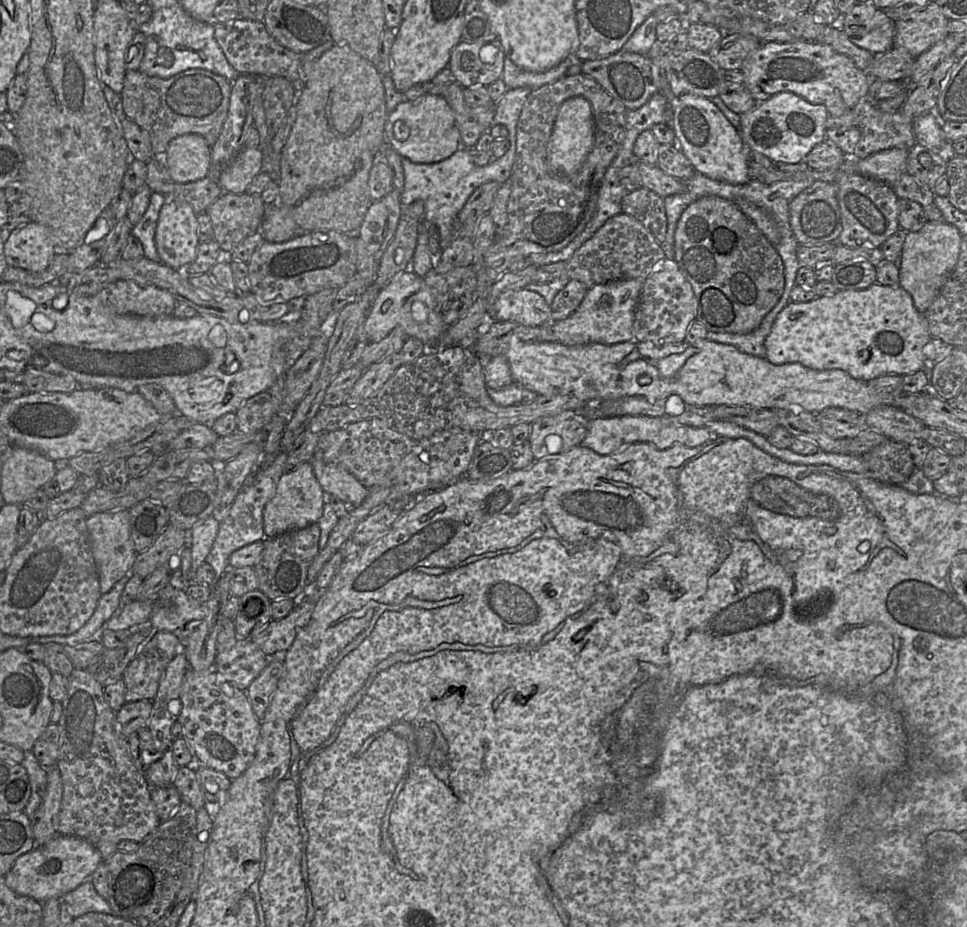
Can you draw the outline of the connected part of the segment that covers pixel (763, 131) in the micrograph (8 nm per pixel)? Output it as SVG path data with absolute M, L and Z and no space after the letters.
M778 92L740 115L739 133L745 145L775 164L797 164L825 140L828 117L824 105L809 103L792 92Z

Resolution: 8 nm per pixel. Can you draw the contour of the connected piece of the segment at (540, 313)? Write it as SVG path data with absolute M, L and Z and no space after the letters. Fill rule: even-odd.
M524 288L509 290L492 305L492 319L536 327L551 321L551 307L536 292Z

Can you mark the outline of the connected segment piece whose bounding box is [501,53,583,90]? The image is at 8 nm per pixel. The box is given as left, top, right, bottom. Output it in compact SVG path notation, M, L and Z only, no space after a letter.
M570 53L561 63L546 72L531 72L517 67L507 56L504 59L504 68L501 79L508 90L530 88L532 90L557 82L567 75L567 69L573 65L582 65L575 53Z

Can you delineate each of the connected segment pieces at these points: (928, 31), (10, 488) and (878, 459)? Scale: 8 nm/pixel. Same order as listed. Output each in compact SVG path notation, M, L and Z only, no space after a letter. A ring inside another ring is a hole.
M935 1L925 6L909 6L903 17L895 21L893 47L906 49L910 55L916 58L949 34L947 24L948 19Z
M13 447L1 474L1 493L5 504L22 505L53 479L57 464L44 455Z
M885 439L865 452L862 458L868 465L868 471L864 476L888 484L902 485L915 469L908 445Z

